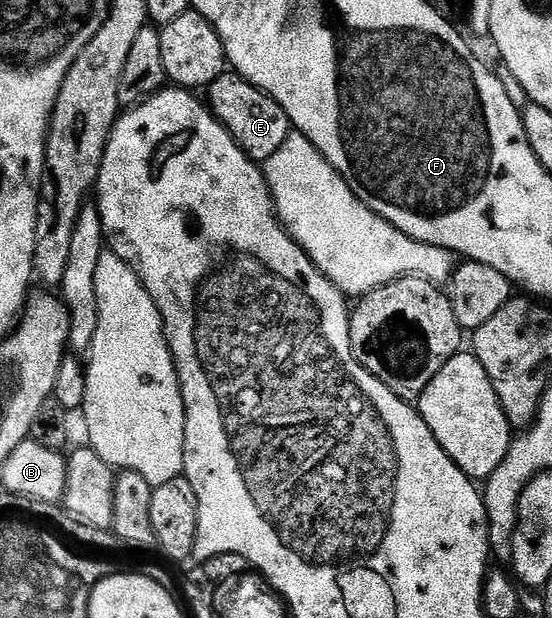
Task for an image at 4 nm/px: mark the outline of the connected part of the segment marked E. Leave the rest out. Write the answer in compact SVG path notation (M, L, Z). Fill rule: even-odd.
M234 71L221 74L213 84L207 86L205 101L213 116L231 132L233 139L256 163L268 161L273 151L277 151L277 147L281 147L281 143L285 143L293 131L291 120L283 108L269 94L251 85Z

